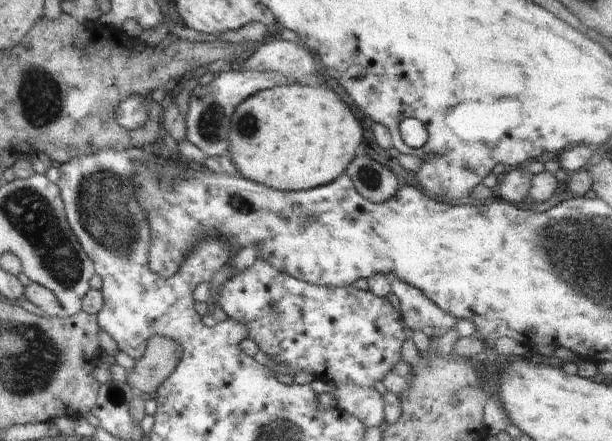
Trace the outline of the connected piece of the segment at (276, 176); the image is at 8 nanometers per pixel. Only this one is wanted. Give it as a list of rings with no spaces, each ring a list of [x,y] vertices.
[[[298,82],[286,83],[285,85],[280,85],[271,89],[261,90],[260,92],[249,96],[244,102],[241,102],[240,106],[237,106],[230,123],[230,130],[228,133],[229,149],[227,154],[235,164],[237,171],[245,179],[250,179],[251,181],[281,191],[301,191],[331,183],[340,175],[346,173],[346,169],[349,167],[349,164],[356,158],[357,154],[363,147],[363,133],[364,131],[359,123],[359,120],[357,120],[357,118],[353,115],[353,112],[345,106],[333,84],[329,83],[327,85],[323,84],[320,86],[301,86]]]

